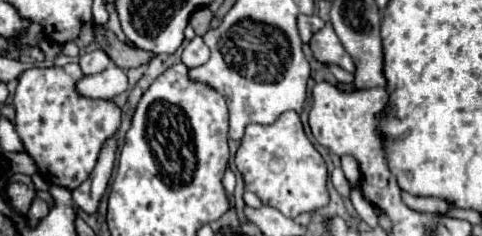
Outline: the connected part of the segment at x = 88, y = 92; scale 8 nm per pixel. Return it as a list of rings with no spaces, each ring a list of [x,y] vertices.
[[[115,64],[107,66],[99,74],[89,74],[83,76],[77,84],[77,90],[85,98],[101,98],[101,100],[111,100],[113,96],[125,92],[129,88],[127,84],[127,74],[125,70],[117,68]]]

